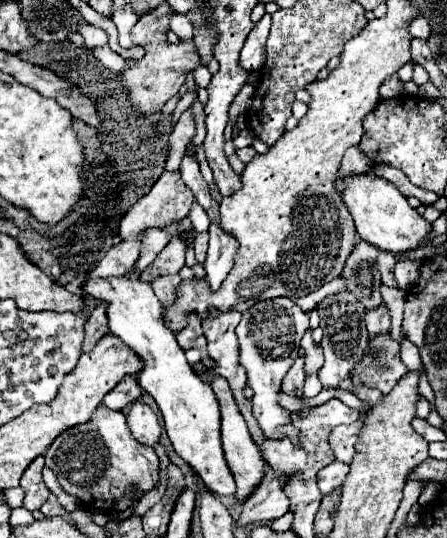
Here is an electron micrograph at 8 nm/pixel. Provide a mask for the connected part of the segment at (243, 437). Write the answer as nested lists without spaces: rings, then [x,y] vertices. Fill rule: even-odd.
[[[208,372],[208,374],[204,374],[204,376],[206,376],[206,380],[210,382],[210,386],[212,386],[214,394],[216,394],[216,400],[218,400],[218,404],[220,404],[220,414],[222,414],[222,428],[220,428],[220,432],[222,432],[224,458],[226,458],[226,462],[228,462],[228,466],[230,466],[230,472],[232,472],[232,476],[234,476],[234,480],[236,480],[236,486],[238,486],[236,498],[244,502],[246,496],[258,486],[258,482],[260,482],[262,476],[264,476],[264,460],[262,460],[262,454],[260,454],[258,444],[254,444],[254,440],[252,440],[252,436],[250,436],[250,432],[248,432],[248,426],[246,426],[246,422],[244,422],[244,416],[238,412],[236,400],[234,400],[234,396],[232,396],[230,386],[226,384],[226,380],[222,380],[222,376],[218,376],[218,374],[214,374],[214,372]]]

